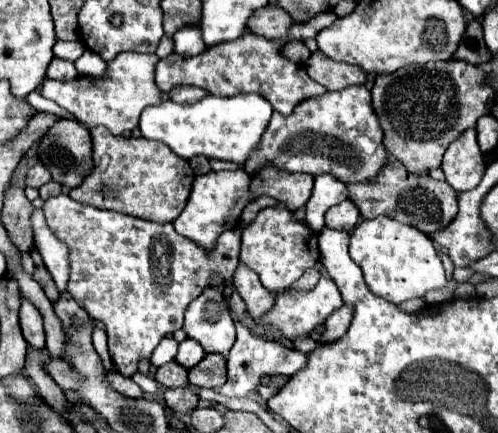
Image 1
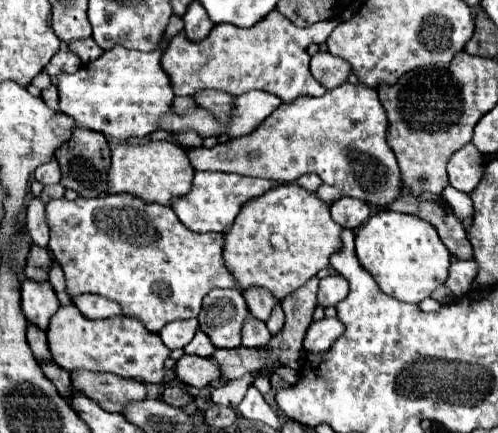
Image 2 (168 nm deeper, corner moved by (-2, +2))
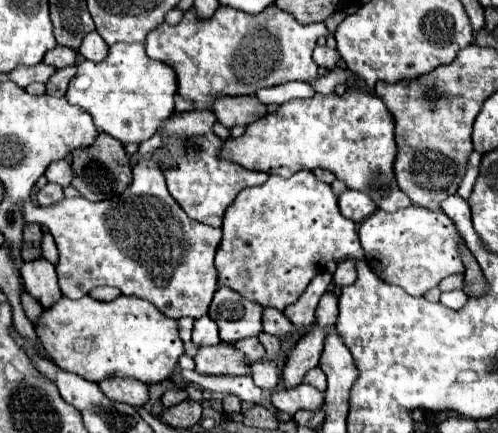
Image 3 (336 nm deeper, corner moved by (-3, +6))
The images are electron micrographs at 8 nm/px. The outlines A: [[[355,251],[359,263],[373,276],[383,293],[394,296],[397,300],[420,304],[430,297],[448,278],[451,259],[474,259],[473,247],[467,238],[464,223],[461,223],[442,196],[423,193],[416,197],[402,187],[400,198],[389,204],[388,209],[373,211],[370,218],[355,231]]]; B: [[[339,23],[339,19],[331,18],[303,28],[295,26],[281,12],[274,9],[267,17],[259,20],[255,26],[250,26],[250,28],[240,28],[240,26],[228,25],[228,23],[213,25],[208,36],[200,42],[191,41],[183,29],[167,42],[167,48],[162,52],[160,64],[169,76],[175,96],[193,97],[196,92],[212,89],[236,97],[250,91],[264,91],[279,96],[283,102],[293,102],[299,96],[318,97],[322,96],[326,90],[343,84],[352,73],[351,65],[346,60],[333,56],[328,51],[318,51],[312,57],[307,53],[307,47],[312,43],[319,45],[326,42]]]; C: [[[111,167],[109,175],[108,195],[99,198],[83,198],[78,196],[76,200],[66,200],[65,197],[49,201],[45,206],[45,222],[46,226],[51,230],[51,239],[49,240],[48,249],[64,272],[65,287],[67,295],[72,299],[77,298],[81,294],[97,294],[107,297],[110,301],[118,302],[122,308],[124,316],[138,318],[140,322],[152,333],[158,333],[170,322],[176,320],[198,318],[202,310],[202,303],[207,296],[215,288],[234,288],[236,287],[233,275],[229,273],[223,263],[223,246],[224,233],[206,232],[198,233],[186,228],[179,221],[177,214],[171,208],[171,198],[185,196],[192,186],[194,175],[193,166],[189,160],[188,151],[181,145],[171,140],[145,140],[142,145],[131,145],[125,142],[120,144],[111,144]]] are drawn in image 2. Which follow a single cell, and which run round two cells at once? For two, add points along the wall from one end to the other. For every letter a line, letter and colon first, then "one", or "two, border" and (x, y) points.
A: two, border (388, 209), (413, 213), (426, 220), (436, 230), (438, 237), (447, 248), (451, 258)
B: two, border (310, 57), (309, 71), (326, 89)
C: two, border (108, 195), (111, 193), (129, 192), (144, 201), (157, 201), (160, 204), (169, 205)

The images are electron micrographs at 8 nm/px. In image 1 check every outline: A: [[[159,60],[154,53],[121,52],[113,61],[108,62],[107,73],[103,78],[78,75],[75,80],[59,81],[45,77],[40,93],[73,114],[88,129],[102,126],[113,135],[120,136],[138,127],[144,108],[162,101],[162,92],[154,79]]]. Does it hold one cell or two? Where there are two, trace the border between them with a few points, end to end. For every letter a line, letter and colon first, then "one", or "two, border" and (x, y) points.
A: one

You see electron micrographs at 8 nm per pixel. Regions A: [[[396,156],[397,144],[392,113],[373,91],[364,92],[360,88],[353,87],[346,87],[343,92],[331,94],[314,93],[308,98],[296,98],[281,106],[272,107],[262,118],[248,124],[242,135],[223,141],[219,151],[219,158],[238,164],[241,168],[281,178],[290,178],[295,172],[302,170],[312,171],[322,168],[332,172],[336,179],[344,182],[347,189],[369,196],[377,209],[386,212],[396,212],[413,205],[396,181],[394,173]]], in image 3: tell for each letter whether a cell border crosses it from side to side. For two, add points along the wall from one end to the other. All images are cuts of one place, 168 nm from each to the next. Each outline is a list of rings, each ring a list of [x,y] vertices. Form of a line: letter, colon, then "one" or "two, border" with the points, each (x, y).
A: one

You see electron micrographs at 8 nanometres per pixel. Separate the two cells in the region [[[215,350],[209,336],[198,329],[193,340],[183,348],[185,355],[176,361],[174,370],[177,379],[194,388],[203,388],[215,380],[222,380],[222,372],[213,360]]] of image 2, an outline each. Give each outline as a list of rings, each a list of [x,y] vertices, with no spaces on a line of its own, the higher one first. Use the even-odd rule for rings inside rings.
[[[201,329],[197,330],[193,340],[183,348],[183,351],[187,355],[201,356],[204,358],[213,357],[215,350],[216,348],[211,343],[209,336]]]
[[[185,354],[176,361],[174,370],[179,381],[194,388],[203,388],[215,380],[222,380],[222,372],[213,357]]]

